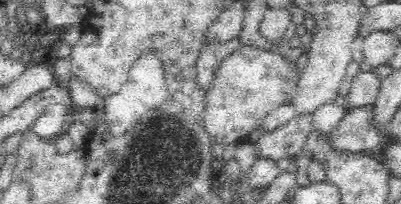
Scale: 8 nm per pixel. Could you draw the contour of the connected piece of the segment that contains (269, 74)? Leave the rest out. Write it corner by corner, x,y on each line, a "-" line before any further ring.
241,46
216,73
216,82
205,95
203,120
212,144
237,143
241,136
249,136
257,125
263,125
266,114
276,107
290,104
302,77
304,66
285,59
281,53

